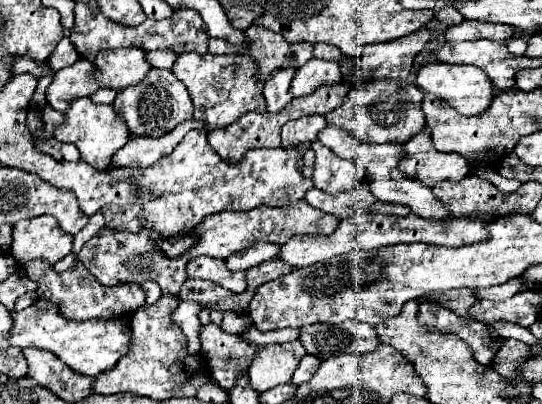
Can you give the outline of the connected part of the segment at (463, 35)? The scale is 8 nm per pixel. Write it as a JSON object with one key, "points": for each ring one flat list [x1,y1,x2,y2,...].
{"points":[[464,20,462,24,448,26,444,32,446,42,462,42,462,40,496,40,506,44,514,36,512,26,498,26,490,22,478,22,478,20]]}

